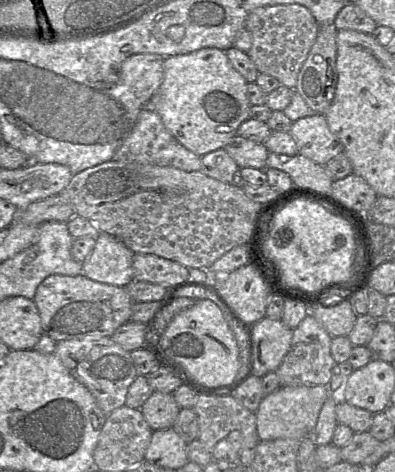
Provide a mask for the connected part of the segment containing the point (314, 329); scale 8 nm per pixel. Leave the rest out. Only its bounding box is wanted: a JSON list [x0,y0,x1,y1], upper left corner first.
[276,312,337,386]

